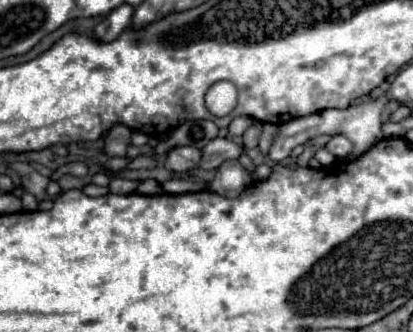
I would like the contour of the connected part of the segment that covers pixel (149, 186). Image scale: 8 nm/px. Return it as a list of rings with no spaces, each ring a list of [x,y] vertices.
[[[146,179],[146,181],[142,181],[142,183],[140,183],[138,193],[142,193],[142,195],[158,195],[158,193],[162,193],[162,187],[160,187],[160,183],[158,183],[158,181]]]

